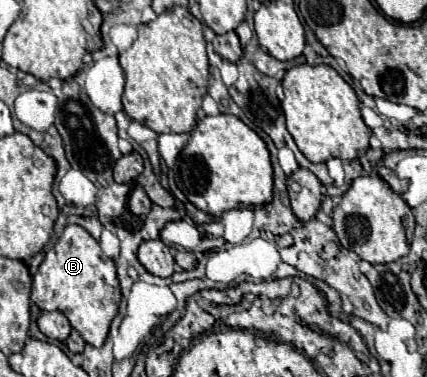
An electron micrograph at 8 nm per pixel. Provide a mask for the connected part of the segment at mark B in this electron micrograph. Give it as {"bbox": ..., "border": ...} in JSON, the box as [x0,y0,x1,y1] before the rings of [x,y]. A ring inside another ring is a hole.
{"bbox":[31,224,121,348],"border":[[[69,224],[33,276],[31,300],[41,310],[63,312],[83,340],[99,348],[109,334],[111,320],[115,318],[121,300],[115,262],[103,254],[99,242],[83,226]]]}

